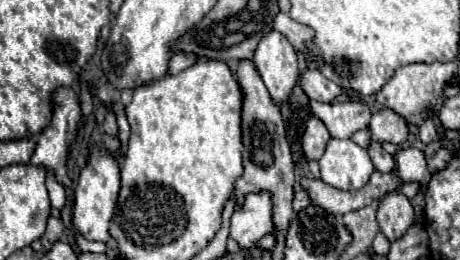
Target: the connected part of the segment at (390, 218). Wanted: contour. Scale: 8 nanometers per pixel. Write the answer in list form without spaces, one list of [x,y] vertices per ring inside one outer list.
[[[402,192],[386,194],[378,208],[378,224],[390,242],[402,238],[414,224],[414,208],[410,200]]]

